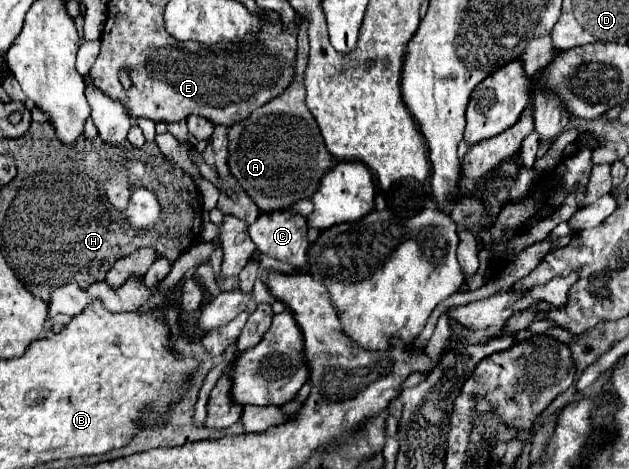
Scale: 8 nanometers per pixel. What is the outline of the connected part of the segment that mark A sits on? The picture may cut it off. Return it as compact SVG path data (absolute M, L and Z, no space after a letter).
M300 22L294 80L280 96L256 108L246 120L238 122L228 134L230 172L238 180L238 184L248 192L248 196L256 202L256 206L260 206L262 212L286 210L298 200L310 198L316 192L320 178L334 164L334 158L330 156L330 152L326 152L324 140L320 138L318 124L304 104L302 76L306 68L306 58L308 58L308 36L306 24Z

